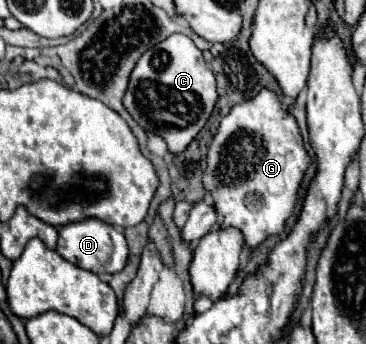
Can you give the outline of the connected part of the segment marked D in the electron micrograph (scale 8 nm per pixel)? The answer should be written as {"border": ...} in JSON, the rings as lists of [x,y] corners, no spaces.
{"border":[[[85,218],[79,222],[71,222],[65,224],[59,230],[59,242],[55,248],[65,260],[95,272],[95,274],[117,274],[125,268],[127,264],[127,256],[129,256],[129,248],[127,248],[127,240],[123,236],[123,232],[99,218]]]}

